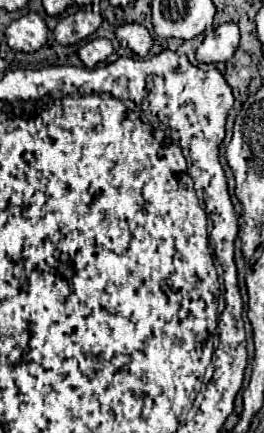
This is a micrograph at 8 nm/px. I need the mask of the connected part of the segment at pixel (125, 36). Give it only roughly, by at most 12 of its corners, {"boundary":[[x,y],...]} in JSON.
{"boundary":[[141,24],[117,28],[117,40],[147,56],[153,38]]}

